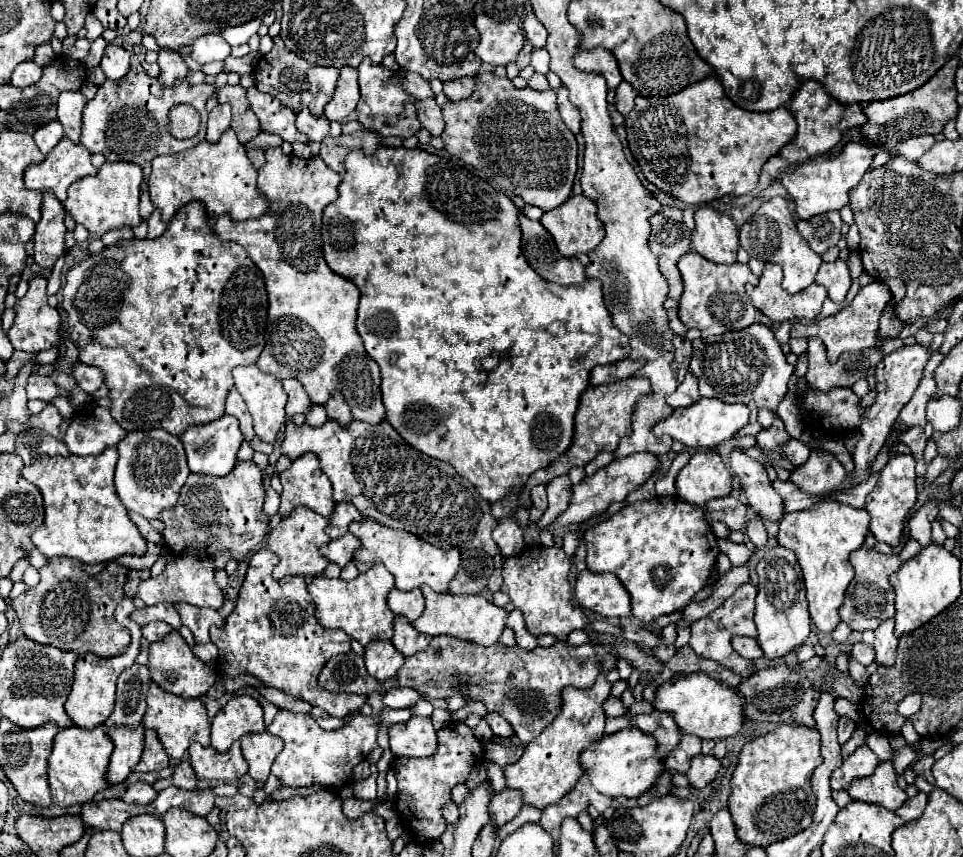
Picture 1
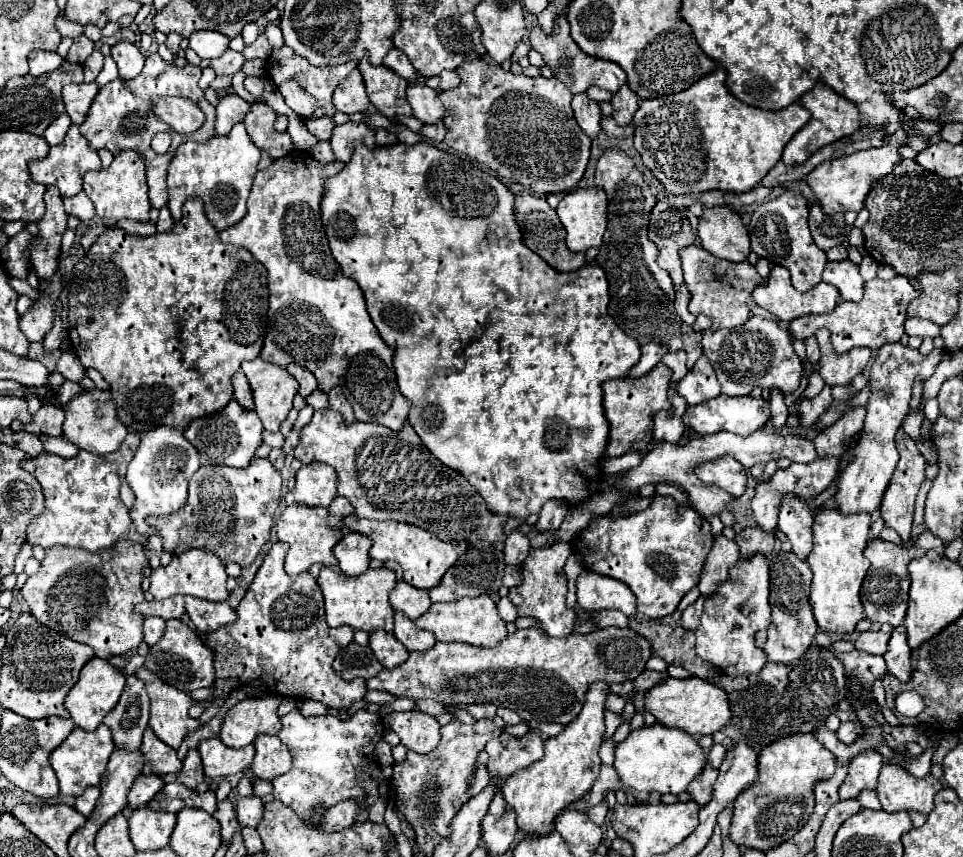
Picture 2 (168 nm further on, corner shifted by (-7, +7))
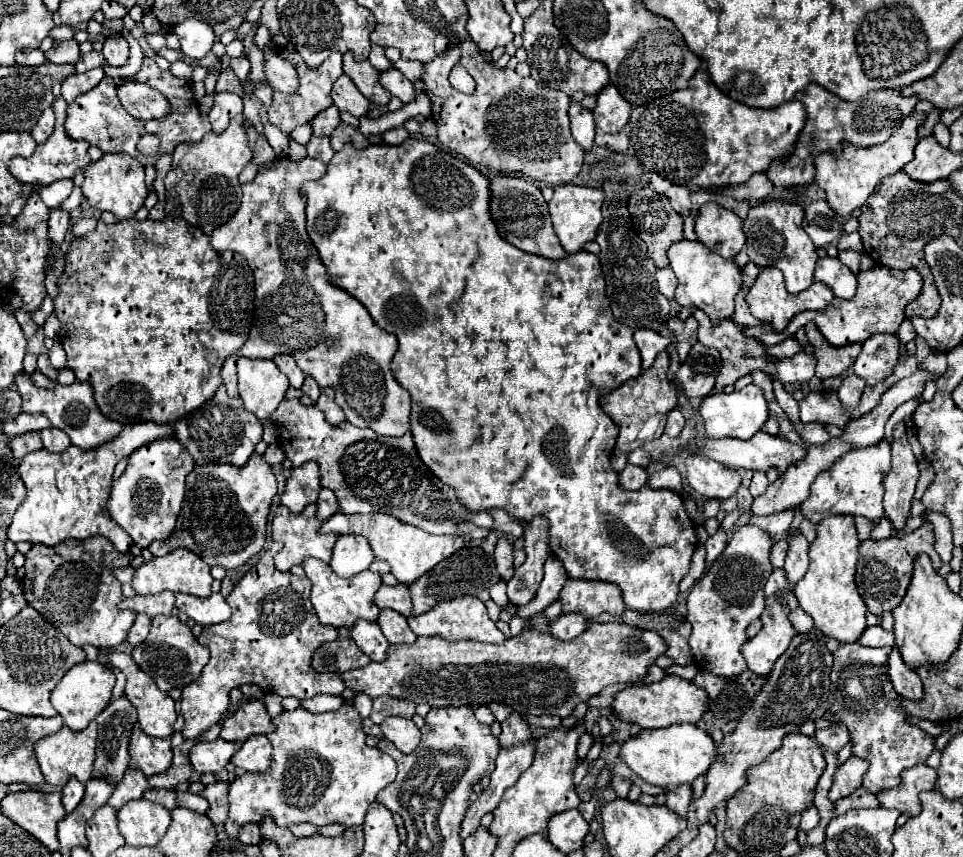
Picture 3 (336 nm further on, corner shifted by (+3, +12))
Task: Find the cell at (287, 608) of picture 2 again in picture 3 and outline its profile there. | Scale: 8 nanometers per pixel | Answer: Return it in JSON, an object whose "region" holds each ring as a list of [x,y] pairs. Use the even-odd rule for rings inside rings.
{"region":[[[270,543],[258,563],[238,581],[226,603],[232,607],[232,617],[220,625],[202,629],[200,645],[210,649],[210,661],[202,669],[200,679],[182,689],[182,715],[186,739],[196,739],[210,725],[218,723],[228,709],[228,693],[232,687],[256,683],[264,693],[294,695],[308,699],[318,693],[342,695],[346,683],[340,675],[320,675],[312,669],[314,651],[330,641],[336,641],[338,629],[322,625],[310,603],[310,581],[292,573],[282,573],[274,567],[274,555],[280,543]]]}

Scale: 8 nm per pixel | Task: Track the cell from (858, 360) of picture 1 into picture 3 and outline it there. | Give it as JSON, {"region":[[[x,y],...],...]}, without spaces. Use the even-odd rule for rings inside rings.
{"region":[[[808,323],[806,327],[806,335],[810,345],[814,347],[814,355],[816,355],[816,377],[818,379],[828,379],[828,377],[836,377],[842,375],[850,365],[854,365],[862,345],[860,343],[852,343],[852,345],[844,345],[844,347],[832,347],[822,333],[816,329],[816,325]]]}

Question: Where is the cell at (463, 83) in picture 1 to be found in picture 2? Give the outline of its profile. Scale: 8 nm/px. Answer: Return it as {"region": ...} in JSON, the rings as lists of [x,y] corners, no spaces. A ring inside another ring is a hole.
{"region":[[[444,70],[440,74],[440,90],[448,90],[448,88],[456,88],[460,84],[460,76],[452,70]]]}

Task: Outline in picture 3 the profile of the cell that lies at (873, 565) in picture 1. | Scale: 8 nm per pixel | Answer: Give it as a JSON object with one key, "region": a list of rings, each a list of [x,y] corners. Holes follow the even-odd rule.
{"region":[[[924,523],[922,527],[918,527],[906,535],[894,535],[894,537],[880,539],[880,541],[866,539],[860,543],[862,559],[858,561],[858,569],[856,569],[856,585],[858,585],[860,597],[864,599],[870,613],[882,615],[886,611],[892,611],[896,605],[900,605],[900,601],[906,593],[906,587],[910,585],[912,561],[920,553],[930,555],[934,569],[940,569],[942,559],[934,549],[934,531],[932,531],[930,523]]]}

